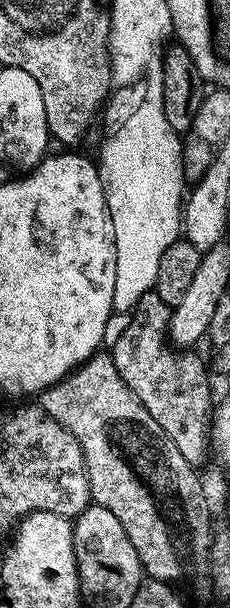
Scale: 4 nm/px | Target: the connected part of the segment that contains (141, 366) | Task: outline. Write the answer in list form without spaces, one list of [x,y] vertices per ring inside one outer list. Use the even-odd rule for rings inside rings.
[[[153,290],[145,293],[137,302],[137,306],[131,309],[129,313],[131,321],[124,326],[123,333],[115,340],[115,345],[109,348],[109,354],[117,366],[117,372],[121,374],[121,378],[125,378],[125,386],[129,386],[129,390],[133,390],[133,394],[141,402],[141,406],[145,406],[145,410],[149,410],[149,414],[153,414],[153,418],[159,423],[161,430],[165,430],[165,434],[169,434],[169,438],[173,438],[173,443],[177,446],[177,450],[181,450],[185,462],[202,466],[207,460],[207,452],[209,456],[212,451],[213,400],[211,404],[211,380],[207,377],[209,368],[206,363],[203,365],[201,357],[173,350],[169,343],[171,310],[172,308],[168,304],[161,302],[161,298]]]

